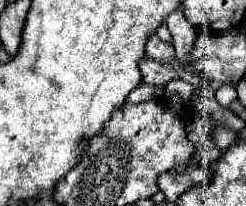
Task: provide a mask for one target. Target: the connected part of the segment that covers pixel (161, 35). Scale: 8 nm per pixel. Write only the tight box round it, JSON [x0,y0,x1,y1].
[146,23,176,63]

